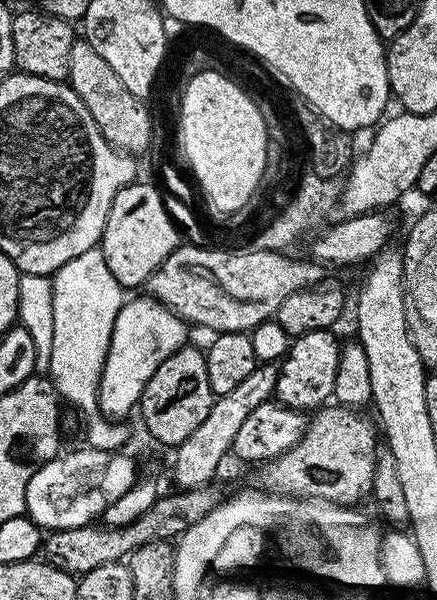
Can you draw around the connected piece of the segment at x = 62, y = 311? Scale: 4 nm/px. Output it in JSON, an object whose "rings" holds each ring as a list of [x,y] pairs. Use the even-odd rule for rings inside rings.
{"rings":[[[101,247],[93,248],[88,250],[84,254],[80,254],[80,258],[72,258],[72,262],[68,262],[64,267],[54,273],[53,277],[54,282],[54,293],[52,294],[52,362],[50,363],[50,371],[48,373],[50,381],[56,386],[59,397],[63,401],[72,403],[78,407],[78,412],[82,415],[82,424],[86,427],[86,440],[85,443],[89,447],[94,448],[99,452],[99,454],[114,454],[119,450],[125,449],[122,448],[126,444],[126,424],[122,422],[115,422],[110,419],[109,416],[105,416],[102,412],[102,407],[98,401],[98,391],[100,390],[100,378],[102,377],[102,371],[104,370],[104,362],[108,358],[108,346],[112,342],[112,326],[116,326],[116,314],[120,314],[124,303],[124,289],[120,282],[116,282],[116,278],[112,278],[112,270],[108,270],[108,262],[104,262],[104,254],[102,253]]]}

